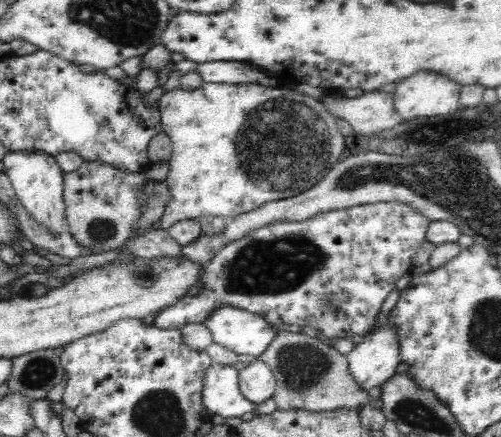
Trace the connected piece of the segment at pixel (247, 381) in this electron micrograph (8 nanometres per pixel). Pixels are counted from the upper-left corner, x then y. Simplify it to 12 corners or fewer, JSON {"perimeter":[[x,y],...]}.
{"perimeter":[[260,358],[242,367],[240,394],[256,406],[272,398],[276,378]]}

